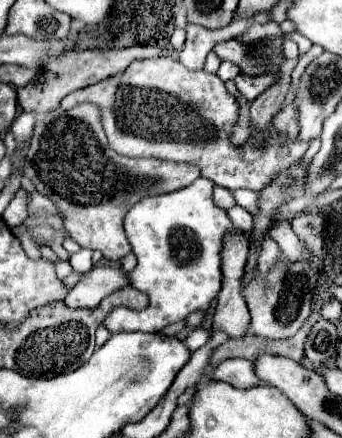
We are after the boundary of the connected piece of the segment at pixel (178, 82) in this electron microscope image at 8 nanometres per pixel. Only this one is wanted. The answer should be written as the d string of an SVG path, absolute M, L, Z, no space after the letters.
M170 55L134 61L126 71L96 85L78 89L62 99L62 109L76 103L96 103L102 109L102 123L108 135L108 147L126 157L156 157L168 161L188 161L202 169L202 177L216 181L230 191L262 191L272 179L298 161L308 143L284 139L272 131L266 147L234 147L228 143L232 125L238 119L236 99L226 91L218 75L190 71Z

